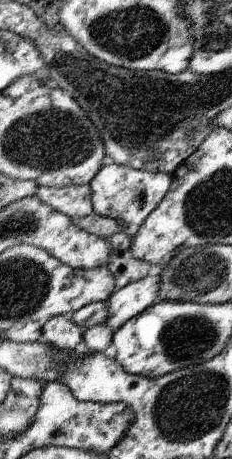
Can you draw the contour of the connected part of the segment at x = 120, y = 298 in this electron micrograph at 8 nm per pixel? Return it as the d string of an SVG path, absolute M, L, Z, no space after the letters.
M153 271L145 278L129 283L122 289L114 290L109 304L109 318L106 325L113 331L120 330L126 322L148 310L159 301L162 291L162 277L159 271Z

